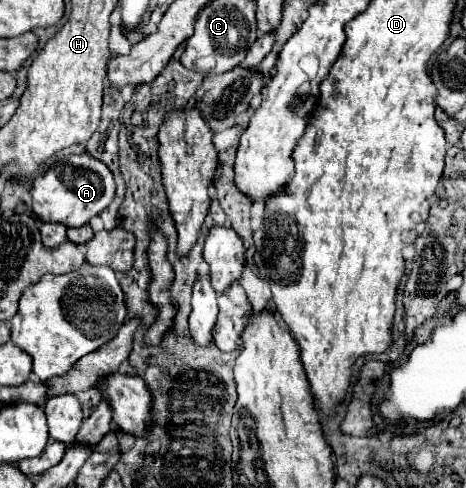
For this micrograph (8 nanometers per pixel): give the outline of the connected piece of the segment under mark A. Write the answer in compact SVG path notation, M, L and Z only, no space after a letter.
M68 153L54 161L44 175L38 175L32 181L32 211L40 221L56 221L42 223L42 243L46 247L58 247L66 241L66 227L82 227L90 221L90 217L98 215L114 197L114 177L110 169L94 159L88 153L76 155Z

